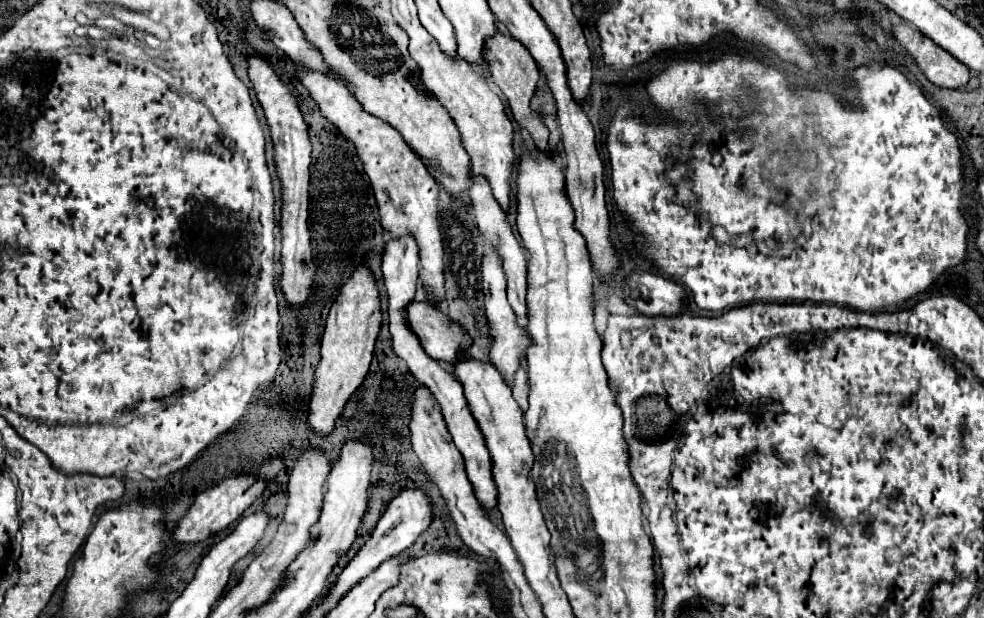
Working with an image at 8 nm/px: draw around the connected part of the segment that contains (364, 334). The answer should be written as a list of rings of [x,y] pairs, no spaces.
[[[358,265],[350,279],[344,283],[336,301],[332,303],[320,341],[322,357],[314,373],[314,389],[308,401],[308,425],[316,435],[326,437],[334,431],[344,405],[362,385],[372,361],[372,349],[380,331],[380,323],[382,313],[374,277],[366,265]]]

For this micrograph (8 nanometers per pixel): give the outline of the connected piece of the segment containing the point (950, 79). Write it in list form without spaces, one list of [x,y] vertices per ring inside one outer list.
[[[902,21],[900,25],[894,25],[892,33],[906,53],[914,57],[930,83],[946,89],[960,89],[968,83],[968,67],[946,53],[946,49],[940,49],[932,39],[924,37],[910,23]]]

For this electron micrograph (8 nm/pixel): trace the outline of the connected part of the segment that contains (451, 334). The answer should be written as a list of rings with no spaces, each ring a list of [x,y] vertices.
[[[410,301],[406,307],[406,319],[422,349],[434,359],[454,363],[472,345],[470,337],[462,333],[448,315],[440,313],[426,301]]]

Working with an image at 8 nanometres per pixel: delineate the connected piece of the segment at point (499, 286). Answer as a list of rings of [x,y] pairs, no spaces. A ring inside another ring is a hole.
[[[488,251],[482,263],[482,283],[484,283],[484,303],[486,303],[486,315],[488,315],[488,323],[494,335],[494,345],[490,351],[490,361],[498,367],[498,371],[504,375],[504,379],[508,381],[508,385],[512,385],[512,377],[518,369],[518,357],[522,351],[526,351],[526,347],[530,345],[530,339],[526,335],[524,329],[518,329],[514,323],[514,311],[506,299],[506,277],[500,265],[500,257],[496,255],[496,251]]]

